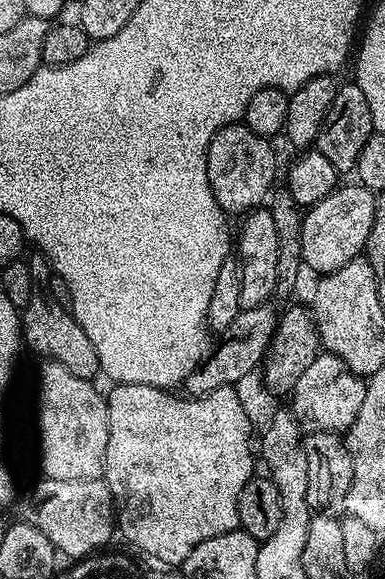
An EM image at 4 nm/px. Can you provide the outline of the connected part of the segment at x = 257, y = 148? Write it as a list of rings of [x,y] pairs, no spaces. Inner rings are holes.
[[[242,122],[224,124],[207,147],[207,173],[213,198],[228,214],[246,214],[268,199],[275,184],[275,148],[270,139],[253,134]]]

